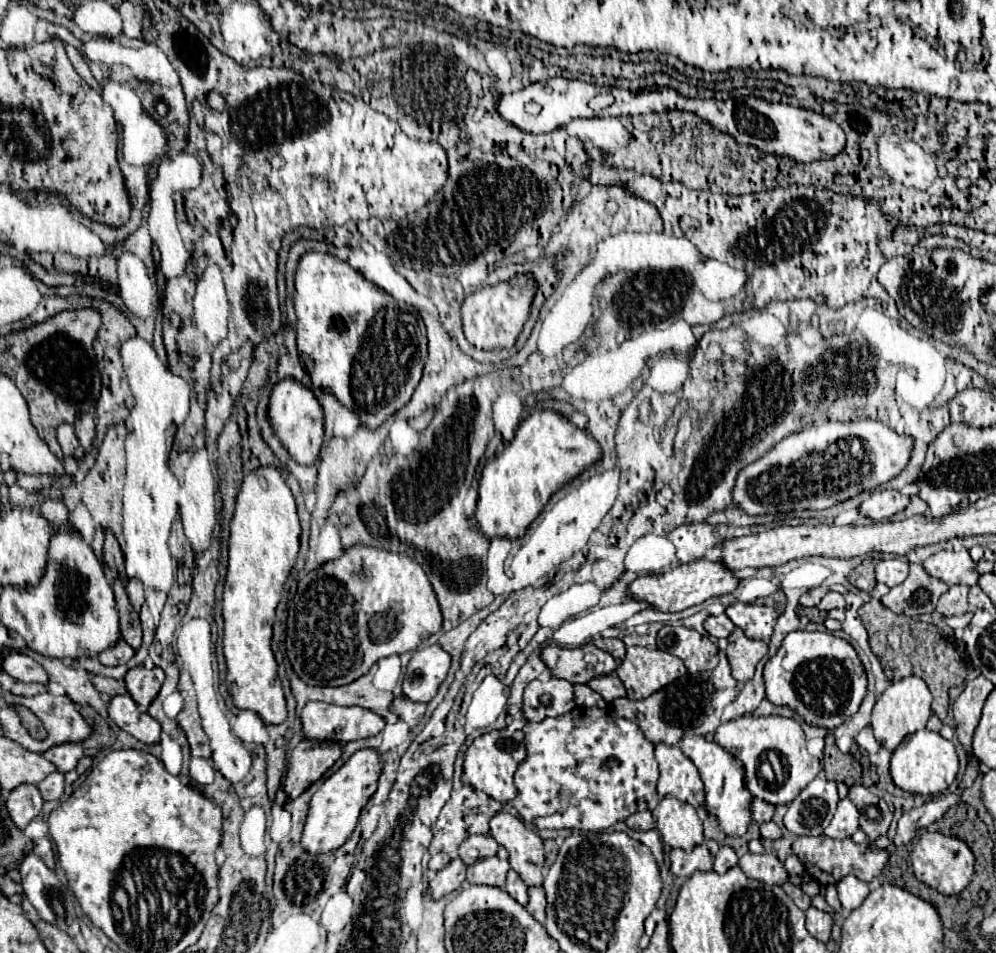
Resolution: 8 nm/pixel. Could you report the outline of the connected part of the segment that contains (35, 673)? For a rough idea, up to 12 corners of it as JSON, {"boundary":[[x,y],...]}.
{"boundary":[[24,652],[6,654],[2,670],[22,682],[48,684],[48,674]]}

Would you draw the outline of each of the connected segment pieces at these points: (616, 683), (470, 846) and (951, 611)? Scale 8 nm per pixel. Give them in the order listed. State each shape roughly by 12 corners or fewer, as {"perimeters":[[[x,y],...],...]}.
{"perimeters":[[[612,672],[592,678],[588,686],[608,704],[626,696],[622,680]],[[468,836],[458,854],[466,866],[494,856],[492,836]],[[950,586],[936,612],[956,616],[968,612],[968,588]]]}

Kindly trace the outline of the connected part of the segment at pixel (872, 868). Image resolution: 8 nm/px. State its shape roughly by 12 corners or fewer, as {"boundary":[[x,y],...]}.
{"boundary":[[798,836],[792,852],[822,886],[854,874],[870,882],[886,850]]}

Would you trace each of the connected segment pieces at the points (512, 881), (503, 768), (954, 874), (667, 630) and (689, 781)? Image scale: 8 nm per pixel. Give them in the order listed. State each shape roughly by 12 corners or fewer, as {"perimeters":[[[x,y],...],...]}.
{"perimeters":[[[508,872],[506,888],[516,902],[526,906],[528,888],[522,878]],[[490,730],[464,754],[462,782],[498,802],[516,796],[524,732]],[[922,834],[914,876],[942,894],[960,894],[974,854],[958,838]],[[662,626],[662,652],[690,674],[718,664],[716,644],[686,626]],[[656,744],[658,796],[704,808],[704,784],[678,746]]]}

